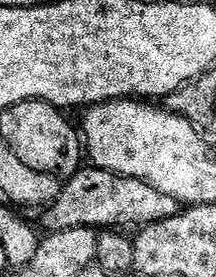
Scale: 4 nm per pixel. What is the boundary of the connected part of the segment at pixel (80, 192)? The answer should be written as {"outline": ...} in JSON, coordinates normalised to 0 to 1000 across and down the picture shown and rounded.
{"outline":[[[394,596],[287,671],[282,708],[222,751],[218,773],[245,834],[306,834],[352,819],[579,827],[593,805],[620,805],[620,823],[648,827],[694,805],[782,791],[824,762],[829,729],[810,711],[736,697],[736,682],[667,646],[593,646],[583,632],[537,632],[468,603]]]}

